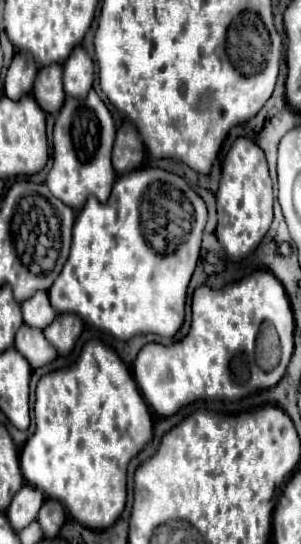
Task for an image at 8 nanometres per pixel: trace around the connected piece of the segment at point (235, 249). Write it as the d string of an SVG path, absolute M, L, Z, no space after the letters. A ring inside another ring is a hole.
M238 138L234 142L234 146L230 148L230 152L226 154L226 158L222 162L222 180L220 180L220 188L216 192L216 200L218 200L216 236L218 236L220 244L224 246L226 254L238 262L248 252L256 250L256 246L260 244L260 240L264 238L264 234L268 232L268 228L272 224L272 182L268 176L266 156L256 142L250 142L248 138Z

